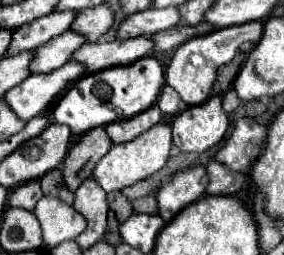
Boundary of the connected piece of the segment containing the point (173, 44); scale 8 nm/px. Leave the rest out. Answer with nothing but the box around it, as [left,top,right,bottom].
[150,22,214,54]

